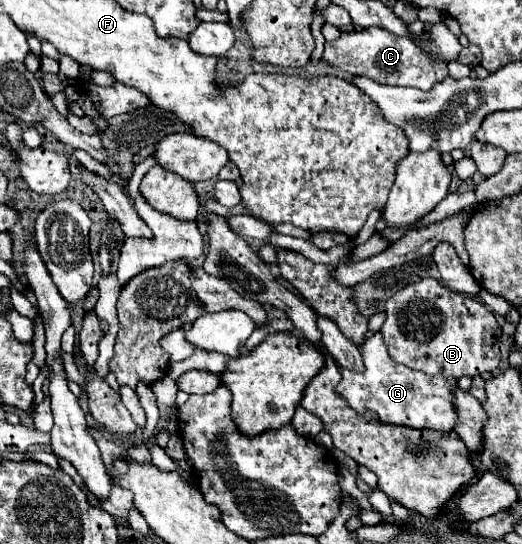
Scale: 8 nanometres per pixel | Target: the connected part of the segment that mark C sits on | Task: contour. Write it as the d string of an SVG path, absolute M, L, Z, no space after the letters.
M379 26L367 30L341 32L341 36L335 38L333 42L325 42L323 60L339 70L367 76L381 84L411 86L419 90L431 90L437 82L443 82L449 76L447 64L431 62L431 58L423 58L423 54L419 54L419 48L413 46L411 38L395 36Z

